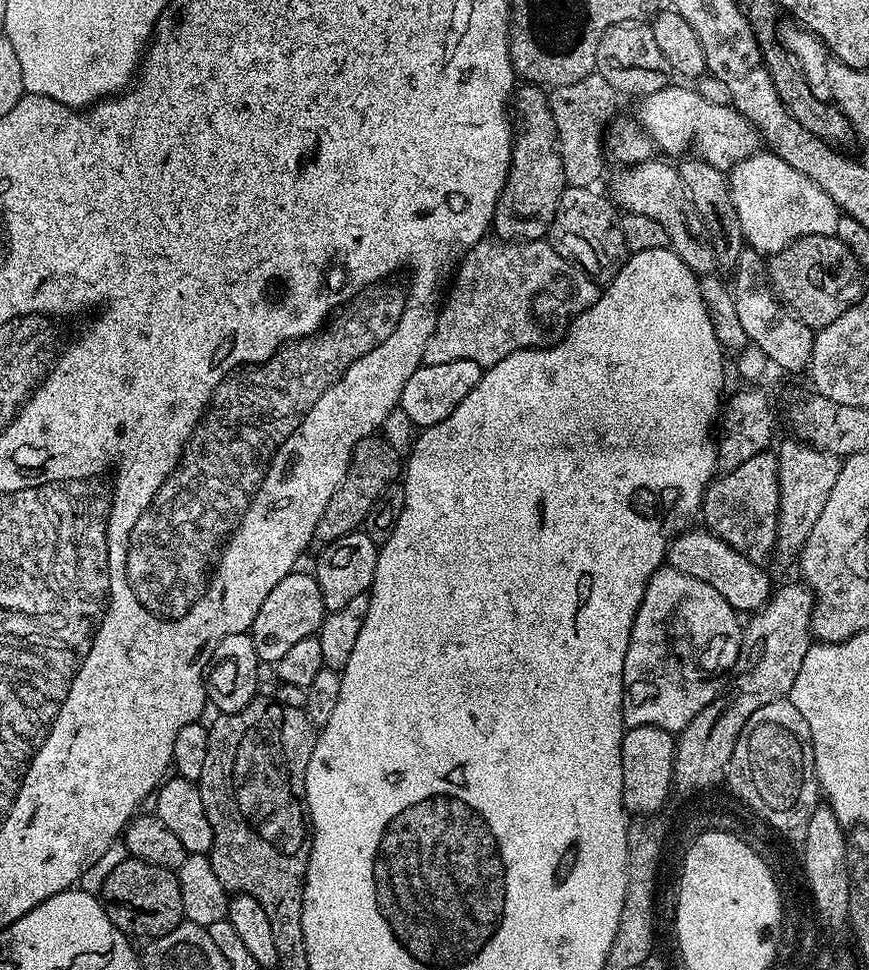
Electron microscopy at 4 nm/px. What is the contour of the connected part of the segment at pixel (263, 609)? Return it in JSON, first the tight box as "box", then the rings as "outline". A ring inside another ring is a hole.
{"box":[250,570,325,665],"outline":[[[293,570],[266,594],[266,602],[258,606],[258,614],[254,618],[250,635],[254,642],[254,650],[258,658],[265,665],[275,665],[277,660],[286,654],[302,638],[314,636],[319,633],[325,618],[324,603],[322,602],[322,590],[318,586],[315,575],[311,571],[300,572]]]}

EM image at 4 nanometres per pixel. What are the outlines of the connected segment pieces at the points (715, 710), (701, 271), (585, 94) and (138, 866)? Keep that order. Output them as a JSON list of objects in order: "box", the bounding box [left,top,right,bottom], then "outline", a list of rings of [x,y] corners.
[{"box":[676,582,814,785],"outline":[[[797,582],[797,584],[784,584],[781,588],[779,585],[773,591],[768,603],[747,617],[740,638],[740,653],[720,695],[715,696],[698,714],[694,714],[692,721],[676,736],[676,772],[679,773],[680,781],[701,785],[716,780],[720,769],[723,768],[724,760],[731,752],[732,745],[738,742],[750,714],[754,714],[754,710],[762,710],[762,706],[770,702],[787,697],[788,691],[794,686],[794,678],[798,678],[798,670],[802,670],[802,658],[806,658],[809,648],[814,643],[813,603],[812,591],[807,584]]]},{"box":[610,158,718,277],"outline":[[[653,158],[643,160],[641,164],[621,167],[619,170],[621,172],[613,178],[612,192],[610,191],[611,199],[617,209],[623,210],[625,213],[633,212],[642,214],[646,218],[654,218],[654,222],[658,222],[662,226],[662,230],[666,230],[666,238],[674,255],[682,258],[682,262],[686,262],[686,266],[691,268],[697,277],[713,275],[717,271],[718,265],[712,239],[708,237],[704,220],[698,218],[698,210],[694,210],[694,202],[690,202],[690,194],[686,190],[686,186],[682,186],[679,167],[672,165],[671,168],[670,165],[663,164],[659,158]]]},{"box":[547,71,618,188],"outline":[[[594,71],[586,78],[578,78],[578,82],[570,82],[570,86],[551,89],[547,98],[556,127],[556,142],[560,146],[565,181],[574,188],[593,187],[604,168],[602,141],[613,117],[612,111],[616,108],[618,93],[614,86],[610,86],[610,82],[606,82],[606,78]]]},{"box":[102,858,184,938],"outline":[[[129,858],[115,866],[106,877],[102,903],[110,922],[129,938],[155,938],[174,930],[184,920],[179,875],[145,860]]]}]

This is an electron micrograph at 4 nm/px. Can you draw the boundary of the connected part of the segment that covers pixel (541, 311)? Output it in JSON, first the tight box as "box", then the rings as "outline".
{"box":[424,238,601,369],"outline":[[[499,238],[482,239],[466,253],[454,273],[446,299],[436,317],[434,334],[430,342],[426,342],[424,363],[469,360],[486,369],[502,362],[506,354],[527,348],[549,347],[564,339],[570,314],[585,312],[599,298],[601,291],[597,281],[553,248],[547,239],[515,242]]]}

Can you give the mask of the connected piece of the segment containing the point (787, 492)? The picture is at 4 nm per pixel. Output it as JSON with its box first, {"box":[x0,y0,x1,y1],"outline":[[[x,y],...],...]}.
{"box":[775,438,841,561],"outline":[[[799,438],[781,439],[776,452],[778,462],[778,494],[780,509],[778,510],[778,530],[776,531],[775,555],[784,560],[795,561],[800,549],[804,547],[810,530],[814,530],[814,522],[826,506],[826,498],[830,498],[830,490],[838,479],[841,457],[818,450],[812,444],[805,444]]]}

